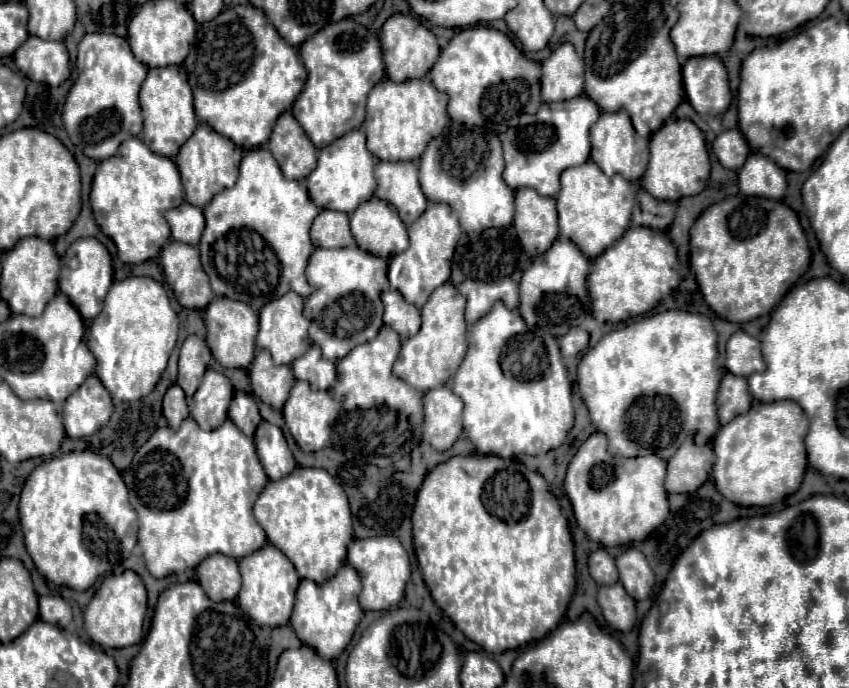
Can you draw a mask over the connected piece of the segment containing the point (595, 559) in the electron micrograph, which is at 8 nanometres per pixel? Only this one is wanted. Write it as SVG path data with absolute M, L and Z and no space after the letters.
M598 548L590 554L588 568L590 568L590 576L598 584L616 584L618 582L618 570L614 564L614 558L604 548Z

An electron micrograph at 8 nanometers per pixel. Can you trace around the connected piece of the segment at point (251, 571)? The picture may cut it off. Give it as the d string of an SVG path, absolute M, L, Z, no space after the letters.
M272 544L260 548L258 552L244 556L240 560L242 574L242 590L238 594L238 606L260 626L286 626L294 608L296 588L300 584L300 576L296 574L294 564Z

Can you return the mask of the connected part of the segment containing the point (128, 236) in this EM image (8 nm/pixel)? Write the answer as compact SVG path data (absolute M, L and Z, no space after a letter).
M140 138L124 140L120 154L100 162L90 192L94 218L102 232L110 236L118 248L118 256L128 264L142 264L156 258L164 244L170 242L170 226L164 214L184 202L184 188L176 164L154 154Z

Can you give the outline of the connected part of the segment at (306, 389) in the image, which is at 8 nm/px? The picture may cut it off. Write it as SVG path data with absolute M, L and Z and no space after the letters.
M296 382L294 388L290 390L290 398L284 404L284 420L286 420L286 426L292 434L292 438L296 440L296 444L304 452L316 452L328 444L332 424L338 416L338 410L340 410L338 402L330 396L330 392L312 390L308 382Z

